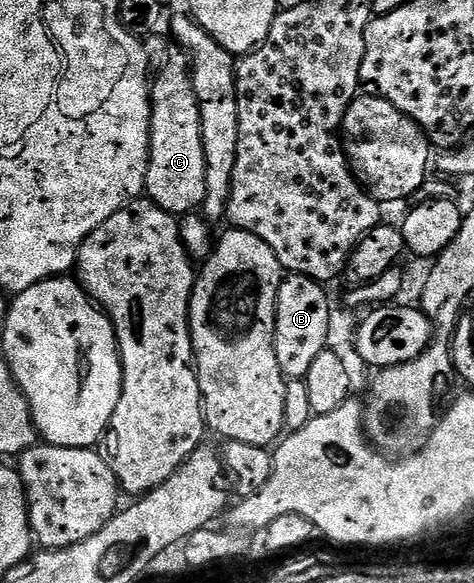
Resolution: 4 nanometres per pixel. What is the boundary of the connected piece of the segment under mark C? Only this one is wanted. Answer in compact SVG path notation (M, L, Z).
M177 51L161 69L161 74L151 81L151 119L149 120L149 166L145 180L145 193L148 200L154 201L163 211L174 215L200 210L205 203L205 160L203 159L203 139L199 103L195 99L193 75L184 53Z

